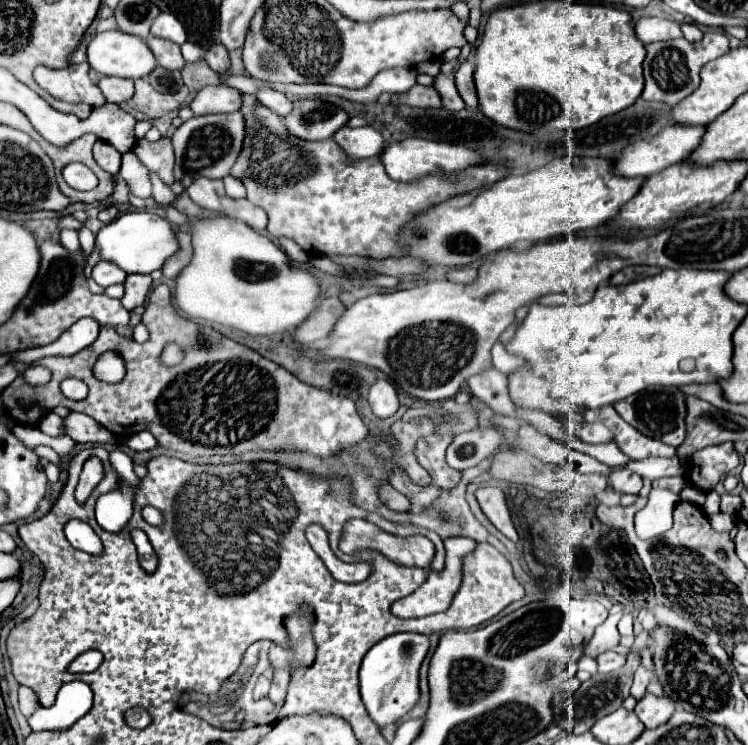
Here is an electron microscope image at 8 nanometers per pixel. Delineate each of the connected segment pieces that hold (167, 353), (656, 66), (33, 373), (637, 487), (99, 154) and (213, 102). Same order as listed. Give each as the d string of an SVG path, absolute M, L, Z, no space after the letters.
M167 345L165 347L165 351L163 351L163 355L161 355L161 361L165 363L165 365L177 365L177 363L181 363L183 361L183 351L177 347L177 345Z
M709 29L703 33L703 39L697 43L691 43L685 37L679 37L679 39L649 43L645 45L645 51L647 51L647 57L643 61L645 89L641 97L647 101L665 101L669 105L675 105L699 87L701 67L729 51L729 37L719 29Z
M29 365L29 369L25 371L25 381L31 385L43 385L49 381L49 371L45 367Z
M621 469L621 471L613 471L611 475L609 475L609 481L611 481L611 485L617 489L617 491L621 491L621 493L639 493L641 491L641 487L643 487L643 481L641 481L641 477L637 475L637 473L629 473L629 471L625 471L625 469Z
M97 141L97 143L95 143L95 147L93 147L93 157L95 157L97 165L99 165L103 171L111 173L111 175L115 175L115 173L119 171L119 167L121 167L121 153L119 153L113 145L109 145L109 143L105 143L105 141Z
M227 85L217 87L203 87L193 103L191 111L195 115L209 115L209 113L233 113L239 111L243 103L243 93L237 89L231 89Z

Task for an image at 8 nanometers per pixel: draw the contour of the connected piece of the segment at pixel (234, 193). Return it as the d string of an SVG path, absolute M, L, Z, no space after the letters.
M227 175L227 177L223 179L223 183L225 183L225 189L227 189L227 195L231 195L231 197L235 197L235 199L245 197L245 187L243 187L243 183L239 183L239 179L235 179L233 175Z

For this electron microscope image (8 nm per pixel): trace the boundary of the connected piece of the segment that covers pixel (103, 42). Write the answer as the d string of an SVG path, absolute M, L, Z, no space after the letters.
M123 31L97 33L87 45L87 63L101 75L141 79L155 67L155 55L147 43Z

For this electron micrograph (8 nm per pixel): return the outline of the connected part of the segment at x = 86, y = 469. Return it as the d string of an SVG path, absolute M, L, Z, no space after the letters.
M89 457L83 465L83 473L75 491L75 497L79 503L85 503L83 499L88 499L93 489L98 485L99 481L105 477L103 473L103 463L99 457Z

